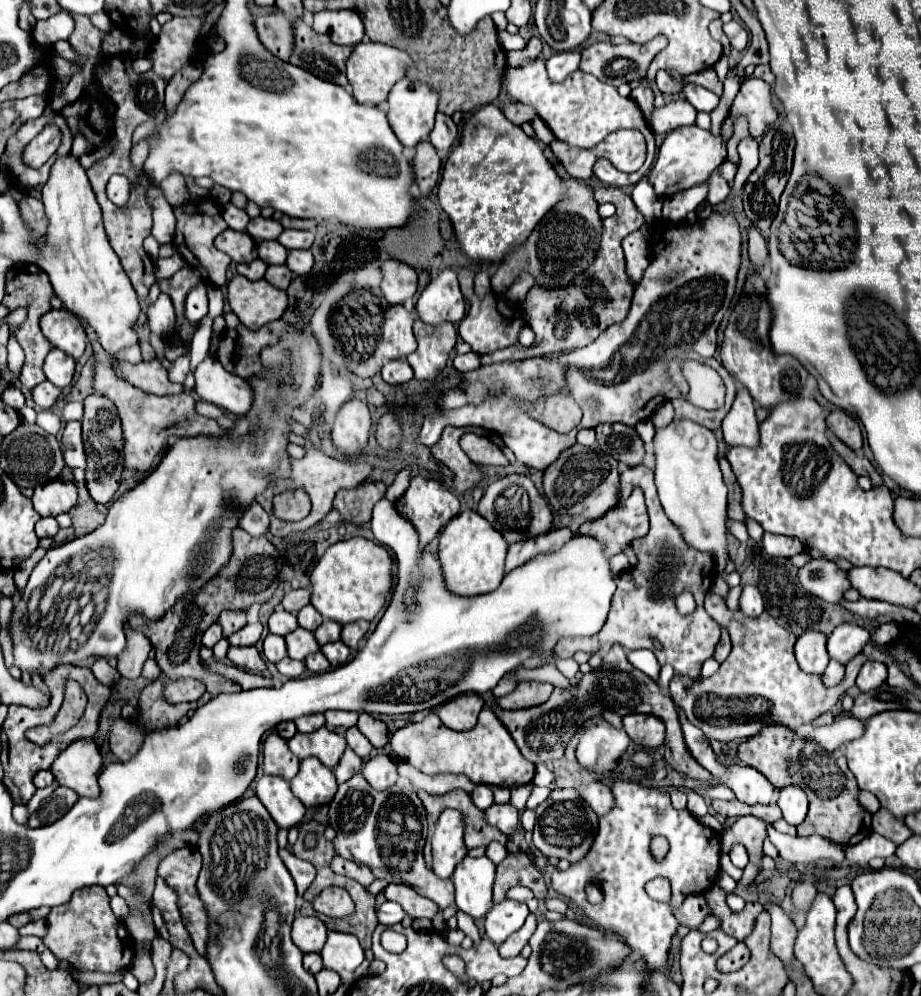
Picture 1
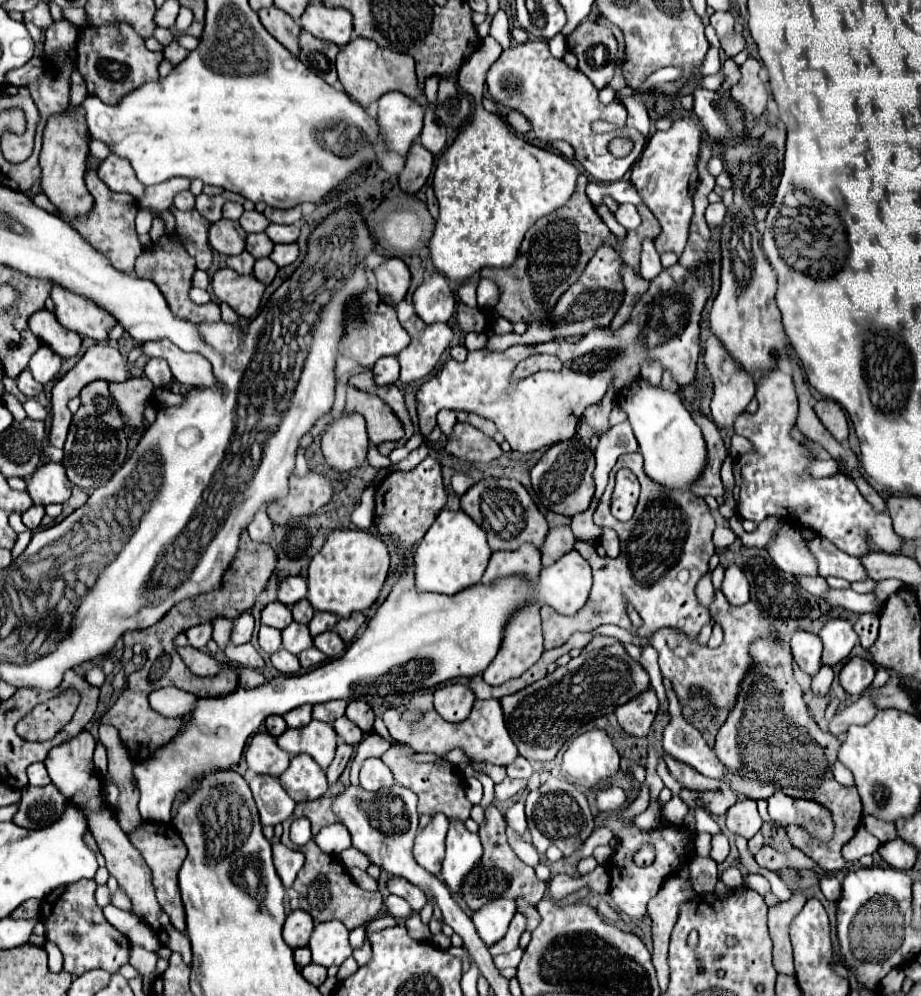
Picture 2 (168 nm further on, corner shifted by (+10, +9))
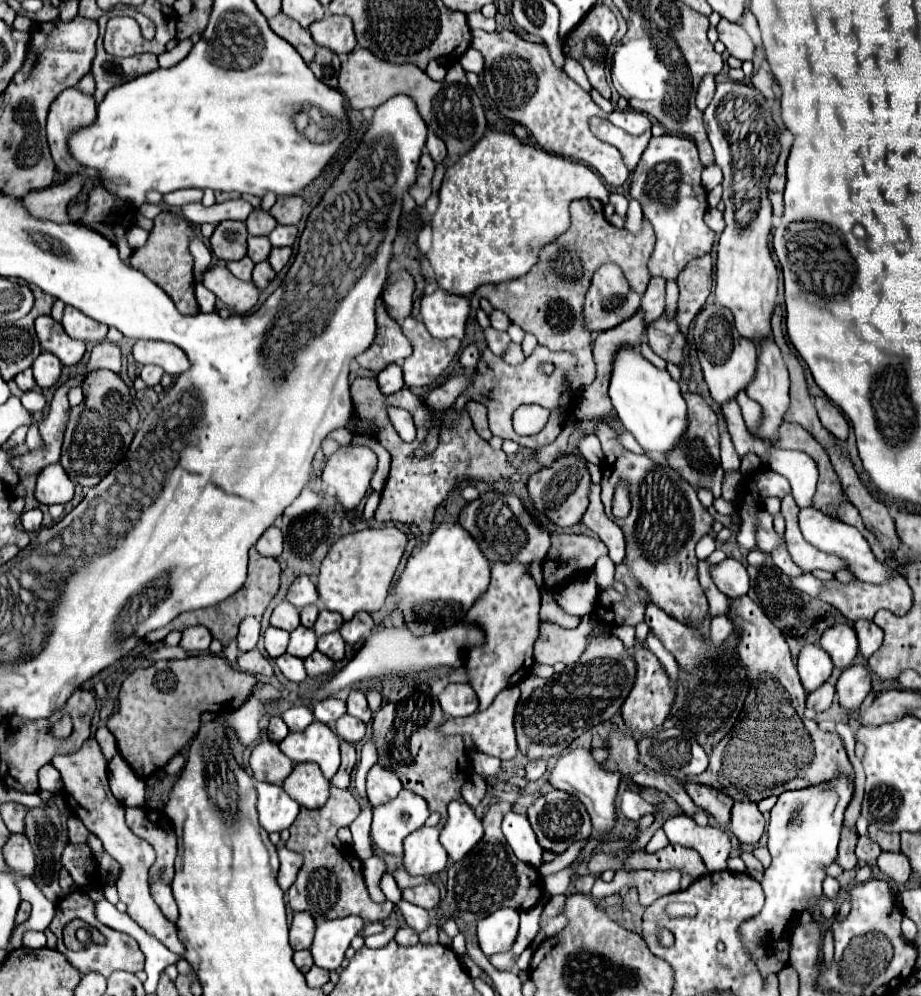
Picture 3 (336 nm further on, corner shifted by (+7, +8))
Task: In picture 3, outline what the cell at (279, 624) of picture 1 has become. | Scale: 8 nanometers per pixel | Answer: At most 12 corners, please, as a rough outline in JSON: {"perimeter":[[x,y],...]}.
{"perimeter":[[283,601],[273,609],[271,625],[293,631],[299,609]]}

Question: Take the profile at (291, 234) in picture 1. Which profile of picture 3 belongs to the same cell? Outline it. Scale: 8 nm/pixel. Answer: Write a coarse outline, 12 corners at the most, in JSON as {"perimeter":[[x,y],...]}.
{"perimeter":[[277,225],[269,235],[273,247],[293,245],[297,227]]}

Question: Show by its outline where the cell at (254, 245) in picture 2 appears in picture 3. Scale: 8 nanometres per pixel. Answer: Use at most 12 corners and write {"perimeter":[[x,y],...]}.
{"perimeter":[[249,237],[249,257],[265,261],[273,249],[269,237]]}

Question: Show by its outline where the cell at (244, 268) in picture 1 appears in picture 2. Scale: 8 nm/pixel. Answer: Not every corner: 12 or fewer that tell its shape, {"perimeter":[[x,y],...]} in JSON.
{"perimeter":[[248,252],[228,258],[228,268],[252,274],[254,258]]}

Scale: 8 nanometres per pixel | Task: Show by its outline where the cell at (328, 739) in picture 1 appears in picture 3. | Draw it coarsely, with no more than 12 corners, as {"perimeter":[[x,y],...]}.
{"perimeter":[[325,723],[289,733],[279,747],[295,763],[339,769],[339,737]]}

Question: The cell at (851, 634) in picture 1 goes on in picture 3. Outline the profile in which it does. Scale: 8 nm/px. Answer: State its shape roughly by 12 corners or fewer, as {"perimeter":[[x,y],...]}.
{"perimeter":[[829,627],[821,647],[835,667],[847,669],[859,653],[855,629]]}

